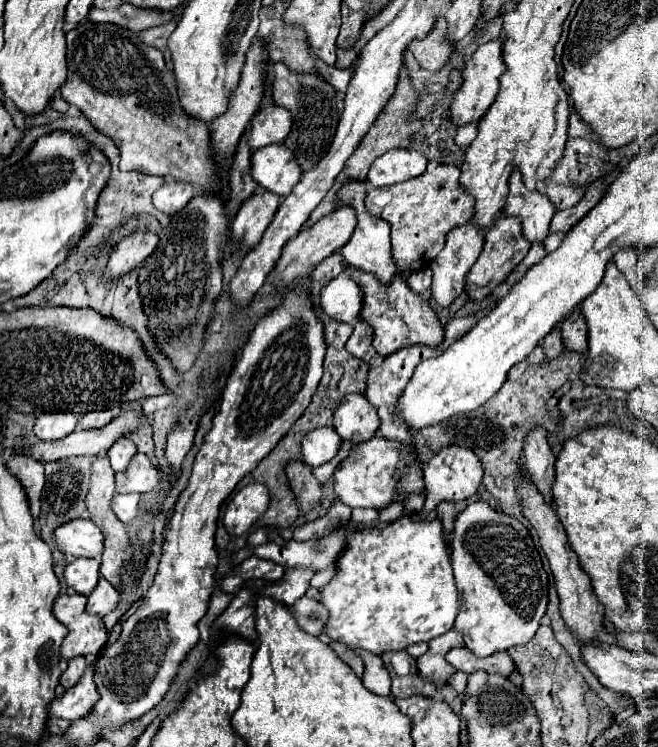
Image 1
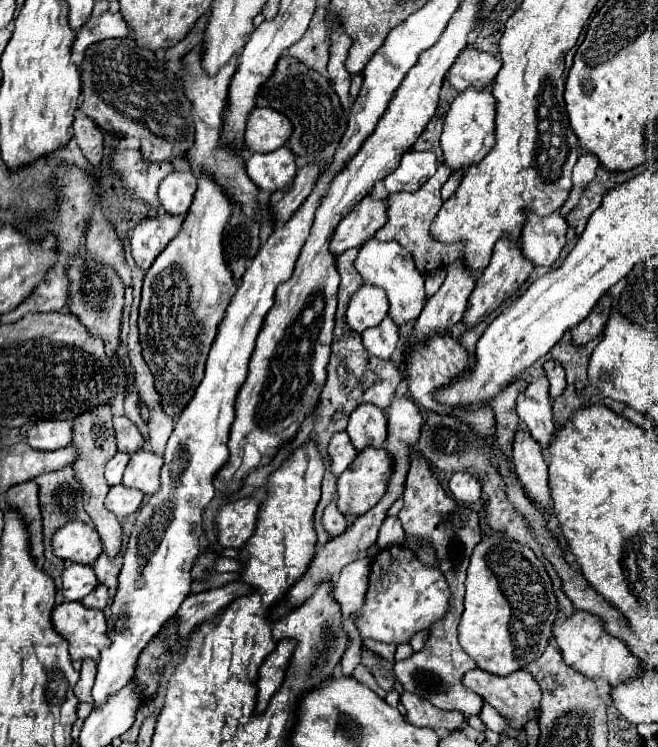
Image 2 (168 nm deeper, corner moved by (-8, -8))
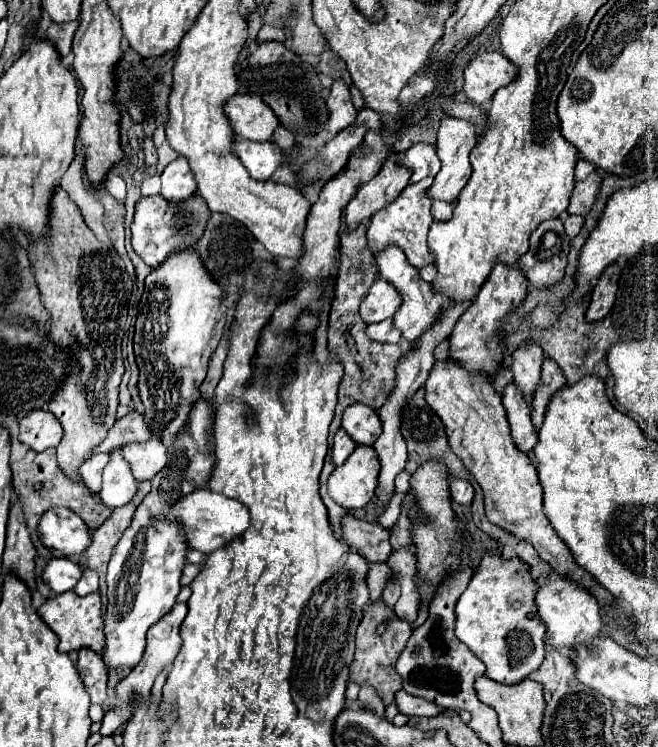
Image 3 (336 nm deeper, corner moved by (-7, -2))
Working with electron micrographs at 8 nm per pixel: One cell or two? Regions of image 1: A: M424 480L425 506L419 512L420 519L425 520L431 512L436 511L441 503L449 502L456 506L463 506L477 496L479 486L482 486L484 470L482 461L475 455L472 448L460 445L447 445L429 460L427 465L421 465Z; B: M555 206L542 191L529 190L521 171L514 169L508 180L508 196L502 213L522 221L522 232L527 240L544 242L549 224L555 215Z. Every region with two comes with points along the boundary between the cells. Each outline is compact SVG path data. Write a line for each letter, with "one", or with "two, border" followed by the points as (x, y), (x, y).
A: one
B: one

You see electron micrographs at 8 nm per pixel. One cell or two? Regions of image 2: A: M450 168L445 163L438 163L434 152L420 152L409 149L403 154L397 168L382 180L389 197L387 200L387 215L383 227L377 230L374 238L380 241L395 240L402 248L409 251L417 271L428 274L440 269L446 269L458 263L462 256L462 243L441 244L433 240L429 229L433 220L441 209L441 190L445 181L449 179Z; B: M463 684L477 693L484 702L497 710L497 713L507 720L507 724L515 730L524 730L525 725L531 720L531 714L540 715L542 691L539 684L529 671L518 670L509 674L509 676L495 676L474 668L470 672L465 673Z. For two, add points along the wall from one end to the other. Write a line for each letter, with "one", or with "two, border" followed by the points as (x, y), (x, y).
A: two, border (440, 163), (429, 179), (416, 190), (412, 192), (399, 191), (390, 194)
B: one

